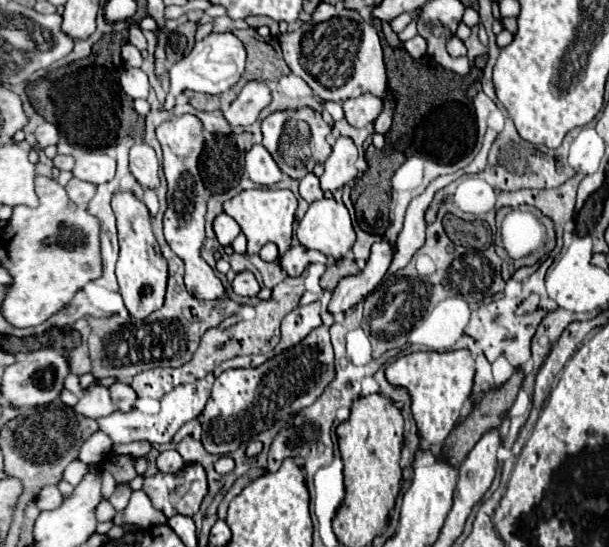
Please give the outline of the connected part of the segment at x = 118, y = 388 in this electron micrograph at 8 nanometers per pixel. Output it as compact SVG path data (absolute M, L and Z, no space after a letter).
M114 383L110 387L110 395L120 411L124 411L124 413L132 411L132 407L136 403L136 391L128 383Z

